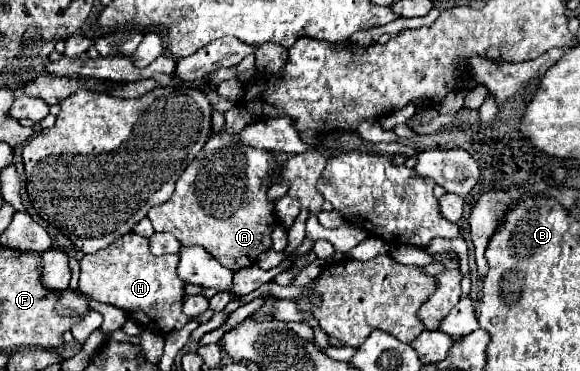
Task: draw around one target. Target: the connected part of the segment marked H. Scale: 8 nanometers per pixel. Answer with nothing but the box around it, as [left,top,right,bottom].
[79,234,189,334]

